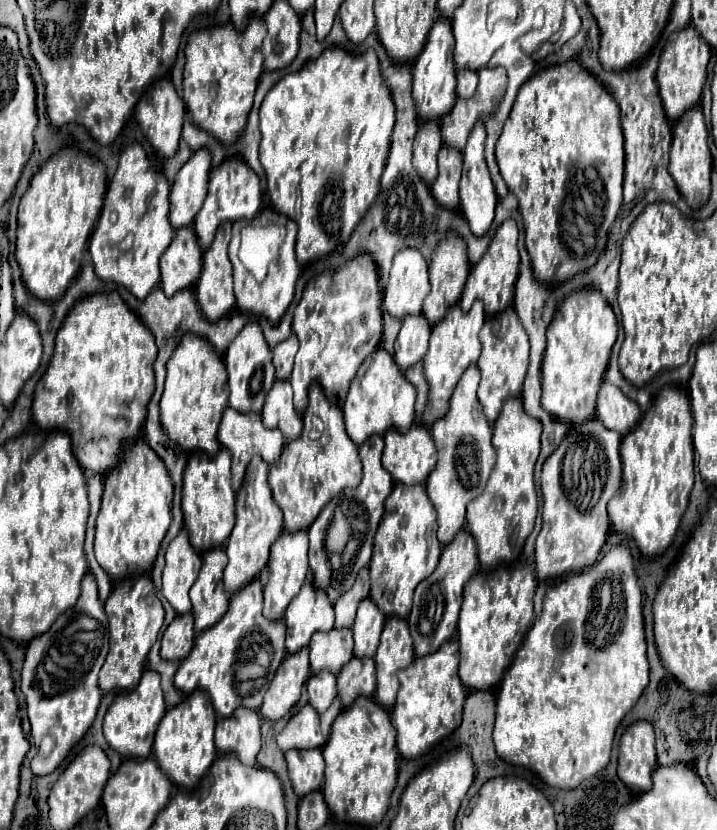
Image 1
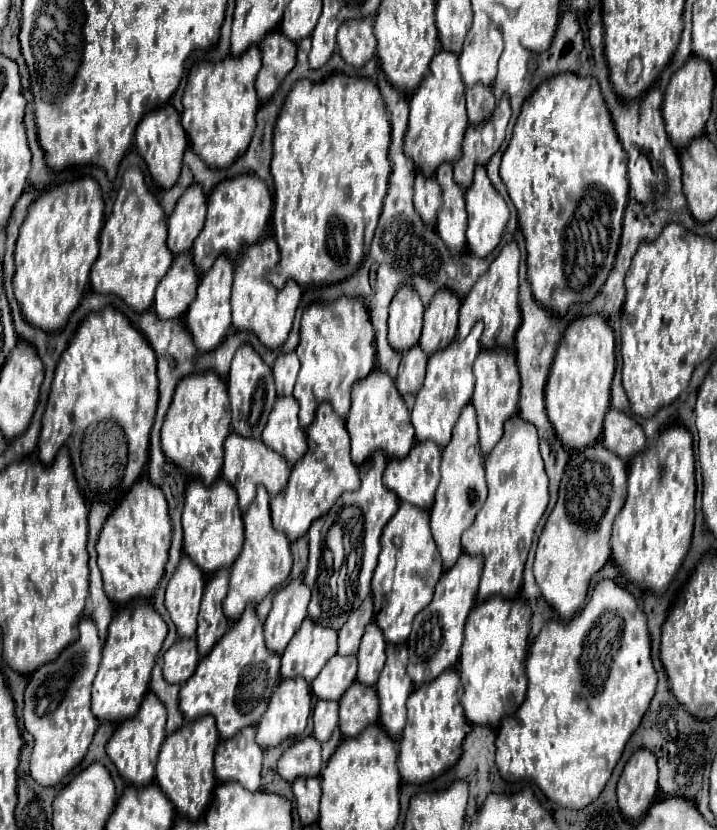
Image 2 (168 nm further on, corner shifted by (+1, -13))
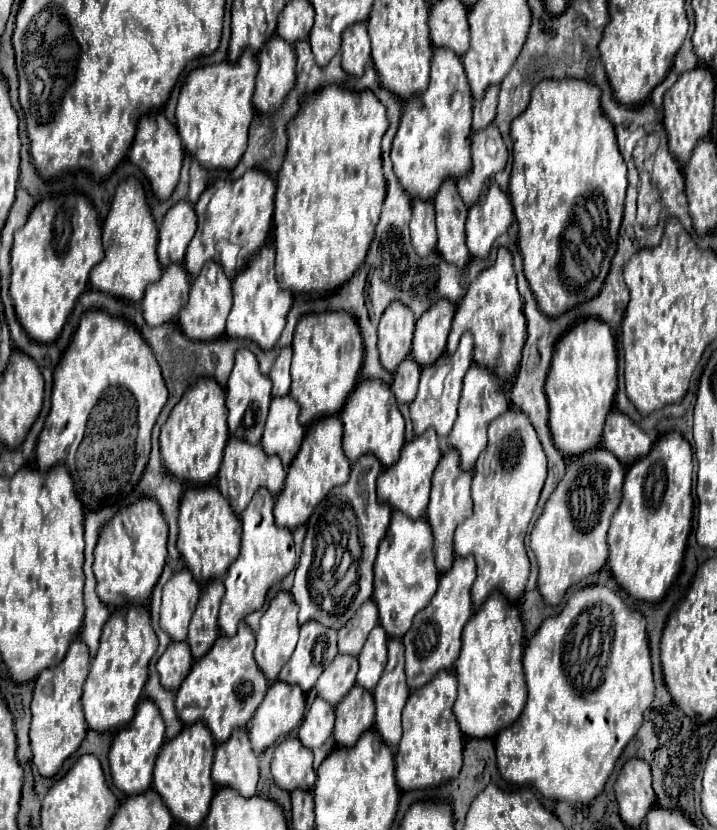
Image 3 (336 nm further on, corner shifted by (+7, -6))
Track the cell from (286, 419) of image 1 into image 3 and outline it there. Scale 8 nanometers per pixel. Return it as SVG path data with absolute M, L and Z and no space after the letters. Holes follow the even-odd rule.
M292 396L272 398L270 412L264 424L264 434L260 440L264 452L280 456L286 468L296 458L304 440L304 428L298 422L298 412L300 406L296 400L292 400Z

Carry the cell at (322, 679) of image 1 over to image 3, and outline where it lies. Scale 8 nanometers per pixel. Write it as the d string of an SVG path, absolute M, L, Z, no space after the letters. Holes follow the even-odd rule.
M316 698L310 706L302 726L300 726L300 740L308 748L318 748L326 742L326 738L334 730L334 706L326 700Z

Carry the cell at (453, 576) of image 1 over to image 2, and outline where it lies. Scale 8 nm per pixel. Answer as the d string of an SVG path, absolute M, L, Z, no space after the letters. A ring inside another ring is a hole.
M462 553L462 559L458 559L458 563L452 569L448 569L438 581L432 603L416 615L412 633L408 637L408 651L410 651L408 671L414 687L434 681L442 671L456 665L460 645L464 641L464 623L470 609L476 603L480 575L482 575L482 557Z

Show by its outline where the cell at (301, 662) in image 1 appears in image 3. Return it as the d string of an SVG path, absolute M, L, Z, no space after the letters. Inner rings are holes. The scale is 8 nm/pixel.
M274 682L268 688L264 704L248 722L248 736L256 754L264 752L278 738L300 726L304 716L304 692L296 684Z

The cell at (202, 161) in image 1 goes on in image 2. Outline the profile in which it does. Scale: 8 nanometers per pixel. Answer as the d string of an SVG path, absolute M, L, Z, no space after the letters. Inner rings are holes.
M198 183L188 187L188 191L180 197L174 213L168 217L168 249L172 255L188 253L192 249L194 239L204 227L206 217L206 197Z

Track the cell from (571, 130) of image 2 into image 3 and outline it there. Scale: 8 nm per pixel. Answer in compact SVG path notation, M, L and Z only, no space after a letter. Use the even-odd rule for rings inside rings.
M560 78L560 80L542 80L534 90L532 90L532 98L528 108L514 118L512 126L510 126L510 140L512 140L512 172L510 172L510 188L508 188L508 196L512 200L512 208L514 208L514 216L518 220L520 232L518 232L518 246L524 258L524 274L526 280L530 284L530 290L536 296L536 302L540 306L540 310L550 316L556 318L560 314L564 314L568 308L594 298L602 284L604 278L610 270L610 262L614 258L616 252L616 238L618 238L618 228L622 222L622 210L624 210L624 196L626 196L626 164L622 160L622 154L618 150L616 144L616 134L614 134L614 126L610 124L610 120L604 116L602 108L600 108L600 90L588 82L588 80L576 80L576 78Z

